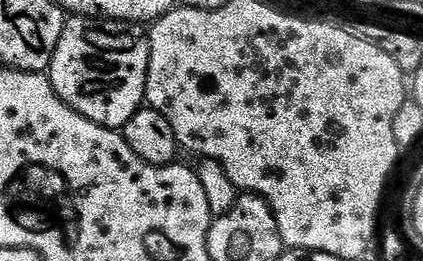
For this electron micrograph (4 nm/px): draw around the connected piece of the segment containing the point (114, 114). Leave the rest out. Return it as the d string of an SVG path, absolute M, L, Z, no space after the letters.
M72 16L65 21L62 40L58 40L58 48L54 48L52 63L46 71L52 82L54 92L74 112L86 116L107 130L120 130L145 105L144 89L150 64L150 44L145 27L130 22L113 22L103 18L85 18Z

